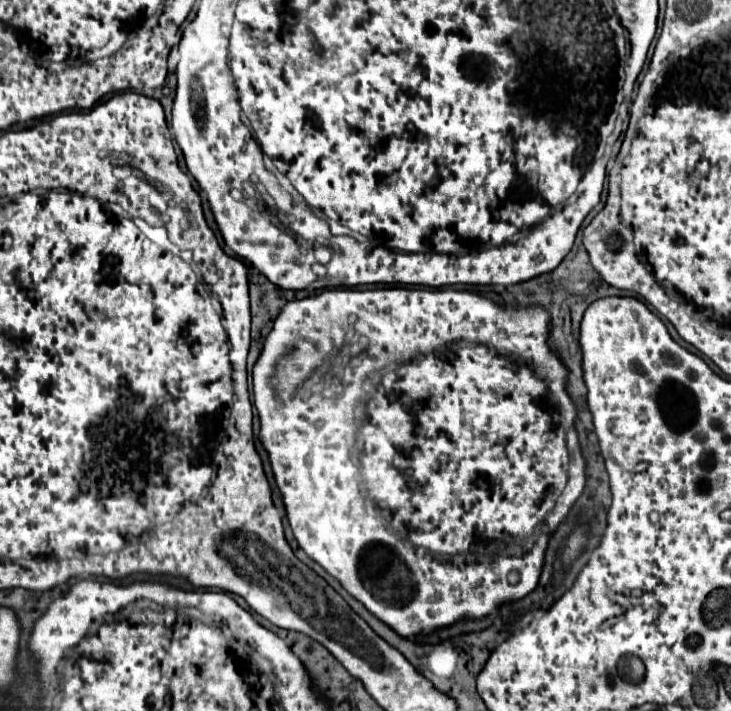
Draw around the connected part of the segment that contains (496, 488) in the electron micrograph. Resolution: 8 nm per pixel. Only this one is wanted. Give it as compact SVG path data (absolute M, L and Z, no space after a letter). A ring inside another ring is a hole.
M402 287L374 290L333 288L324 289L315 296L309 296L303 300L289 302L279 312L273 324L273 330L269 332L263 344L261 356L253 368L253 394L255 394L255 406L261 420L259 438L265 450L269 452L275 482L283 494L287 518L293 528L295 540L305 550L305 554L317 564L321 564L335 580L339 580L351 596L363 602L363 606L369 612L373 612L379 620L383 620L387 626L391 626L397 634L405 638L413 638L415 634L421 634L421 632L425 634L433 632L435 628L449 626L465 616L483 618L485 614L493 612L499 604L511 602L529 594L537 586L537 576L541 574L543 554L545 554L549 534L559 526L559 522L565 516L569 515L569 508L572 508L583 492L585 460L579 452L578 435L574 427L577 411L571 397L567 396L566 382L569 371L563 368L561 360L545 344L547 324L549 324L549 312L541 308L533 308L533 306L501 308L495 302L479 296L479 293L475 291ZM405 362L409 362L409 368L415 368L415 374L405 374L405 370L397 370ZM533 526L537 526L533 546L523 554L517 554L517 556L489 554L485 550L481 560L473 564L463 564L463 570L461 570L461 564L445 562L449 558L465 556L473 542L497 540L503 536L517 538L517 534L529 534ZM400 528L408 528L409 540L415 546L409 540L401 538Z

